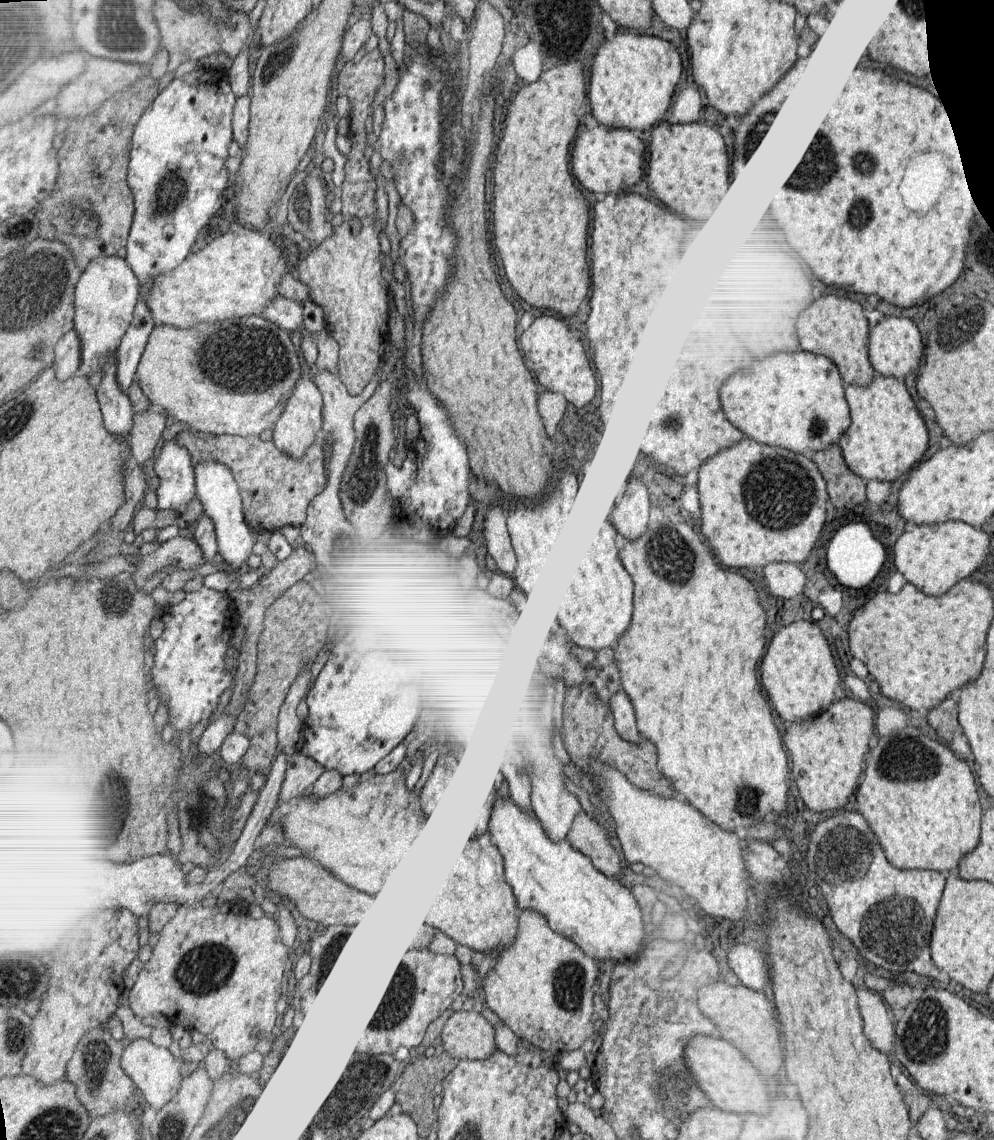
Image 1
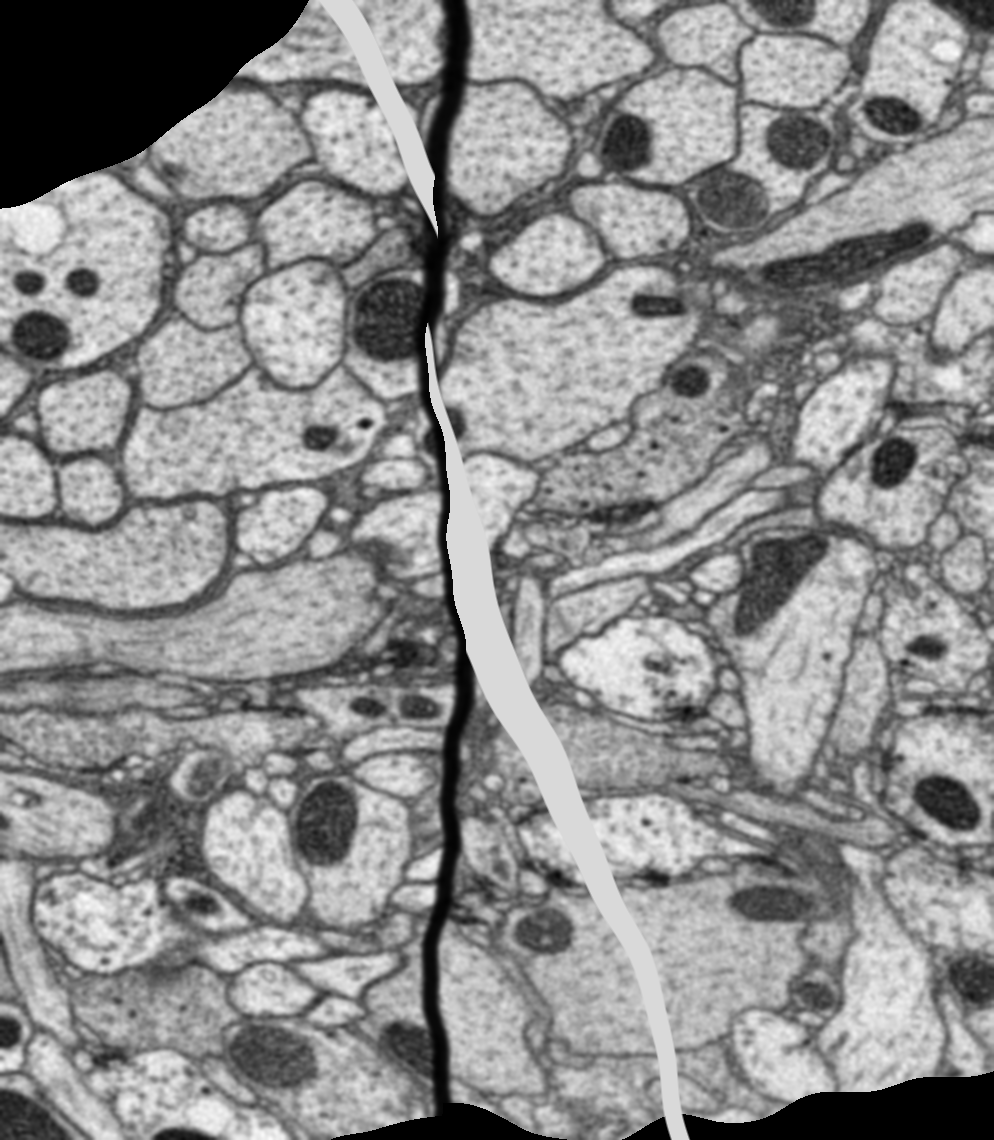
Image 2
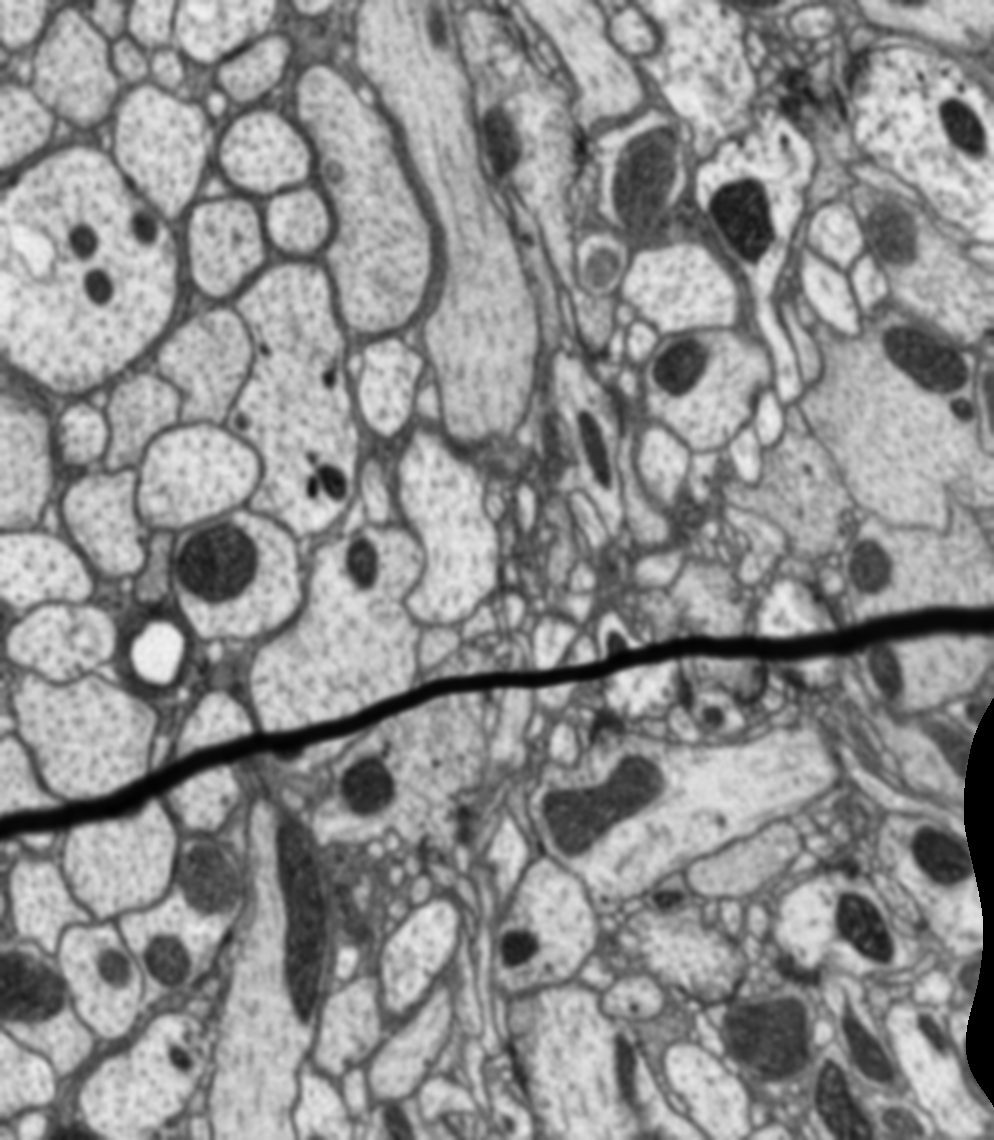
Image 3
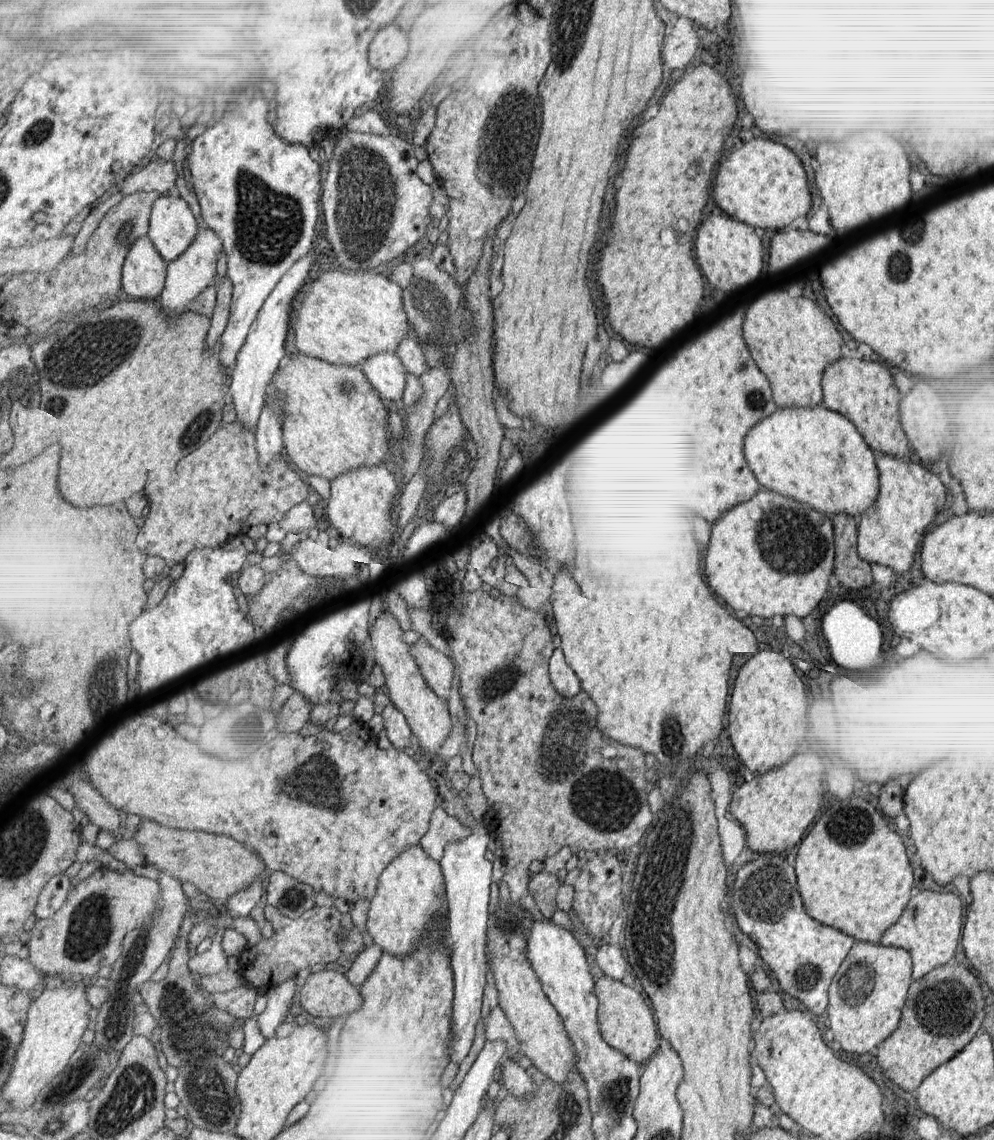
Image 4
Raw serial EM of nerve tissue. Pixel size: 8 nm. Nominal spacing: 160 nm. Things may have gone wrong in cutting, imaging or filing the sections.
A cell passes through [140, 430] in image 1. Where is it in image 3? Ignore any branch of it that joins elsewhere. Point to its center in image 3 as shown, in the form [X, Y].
[808, 353]

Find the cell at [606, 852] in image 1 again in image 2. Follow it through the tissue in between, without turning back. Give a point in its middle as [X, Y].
[682, 514]

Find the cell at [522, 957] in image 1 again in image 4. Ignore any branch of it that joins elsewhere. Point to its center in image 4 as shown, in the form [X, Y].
[411, 897]

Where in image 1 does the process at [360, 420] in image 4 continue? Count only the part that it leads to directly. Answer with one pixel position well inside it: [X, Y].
[230, 378]

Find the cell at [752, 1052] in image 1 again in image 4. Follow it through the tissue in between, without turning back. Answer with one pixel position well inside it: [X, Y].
[625, 1021]

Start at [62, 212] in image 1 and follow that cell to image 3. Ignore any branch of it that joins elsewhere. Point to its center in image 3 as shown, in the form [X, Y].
[816, 108]

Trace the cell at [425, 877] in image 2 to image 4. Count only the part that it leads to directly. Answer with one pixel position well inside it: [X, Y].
[264, 351]

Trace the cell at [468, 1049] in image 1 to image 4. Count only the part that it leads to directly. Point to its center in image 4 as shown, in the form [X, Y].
[329, 996]

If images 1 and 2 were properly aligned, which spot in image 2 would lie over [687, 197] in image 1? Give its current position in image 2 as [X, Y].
[102, 419]

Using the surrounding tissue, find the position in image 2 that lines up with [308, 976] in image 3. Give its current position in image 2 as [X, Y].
[854, 268]

